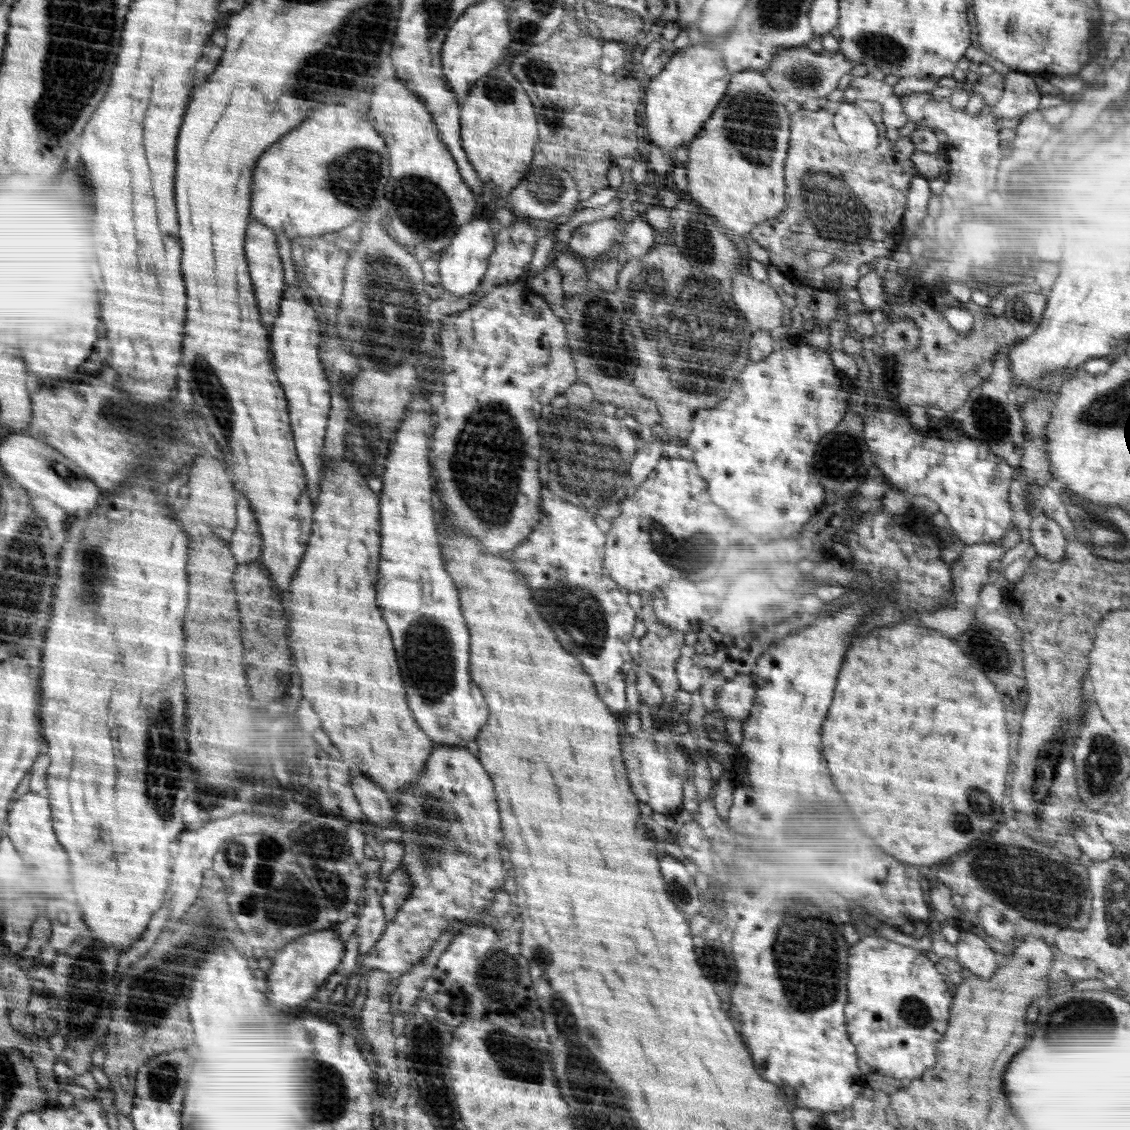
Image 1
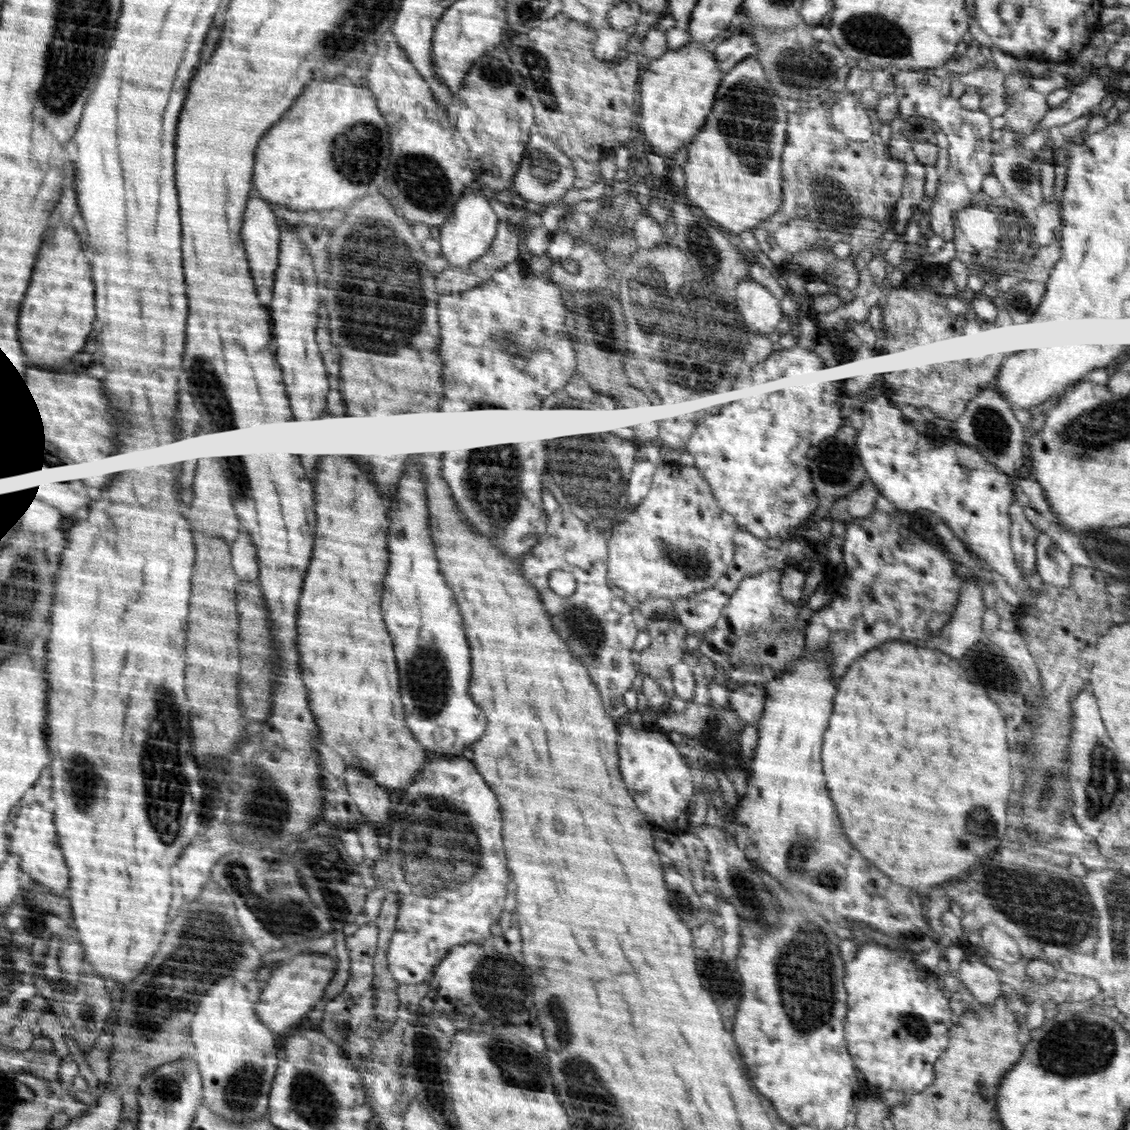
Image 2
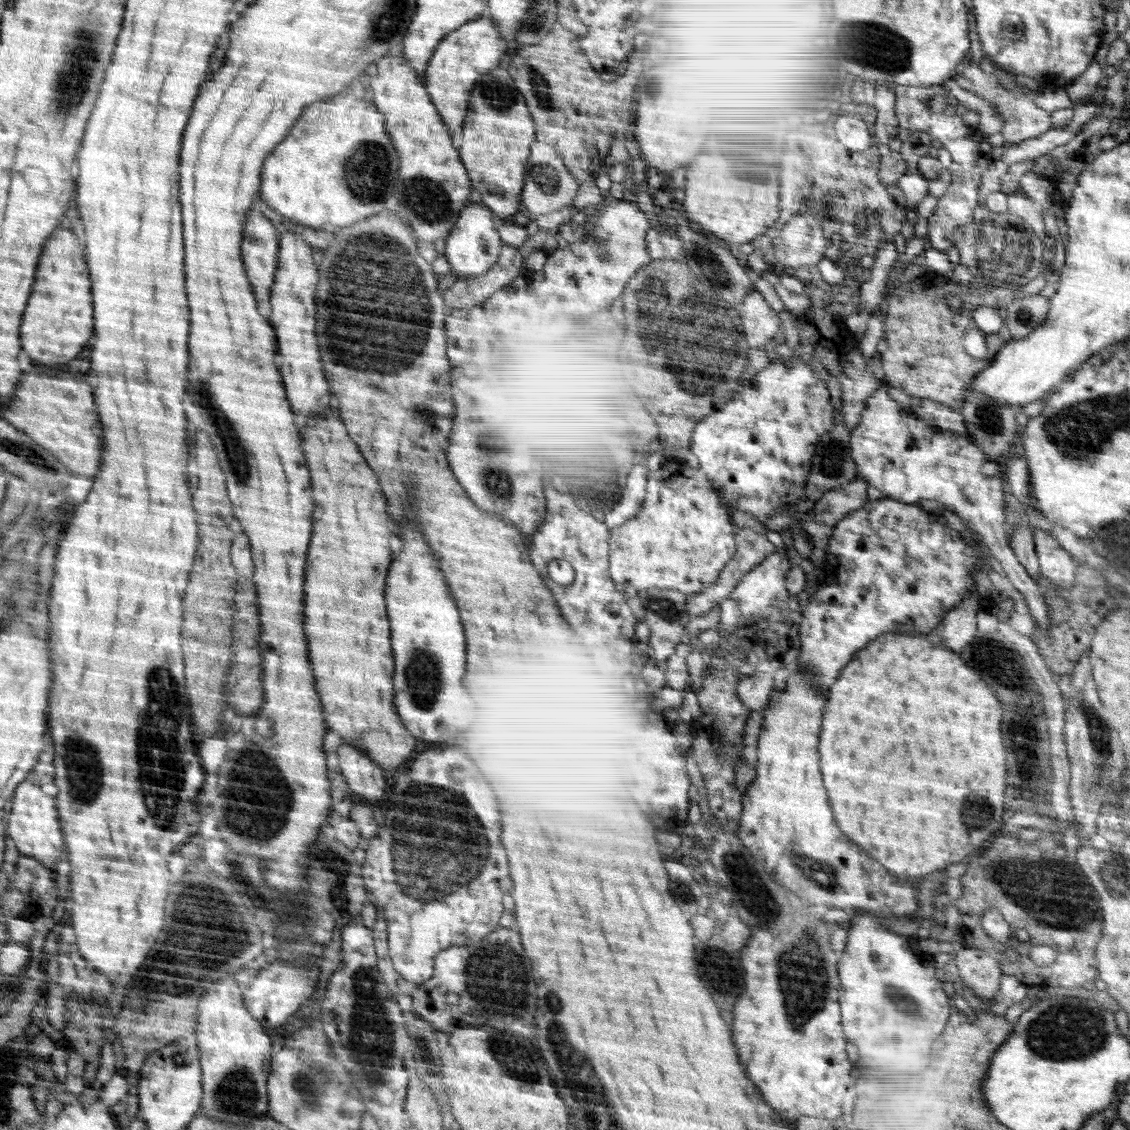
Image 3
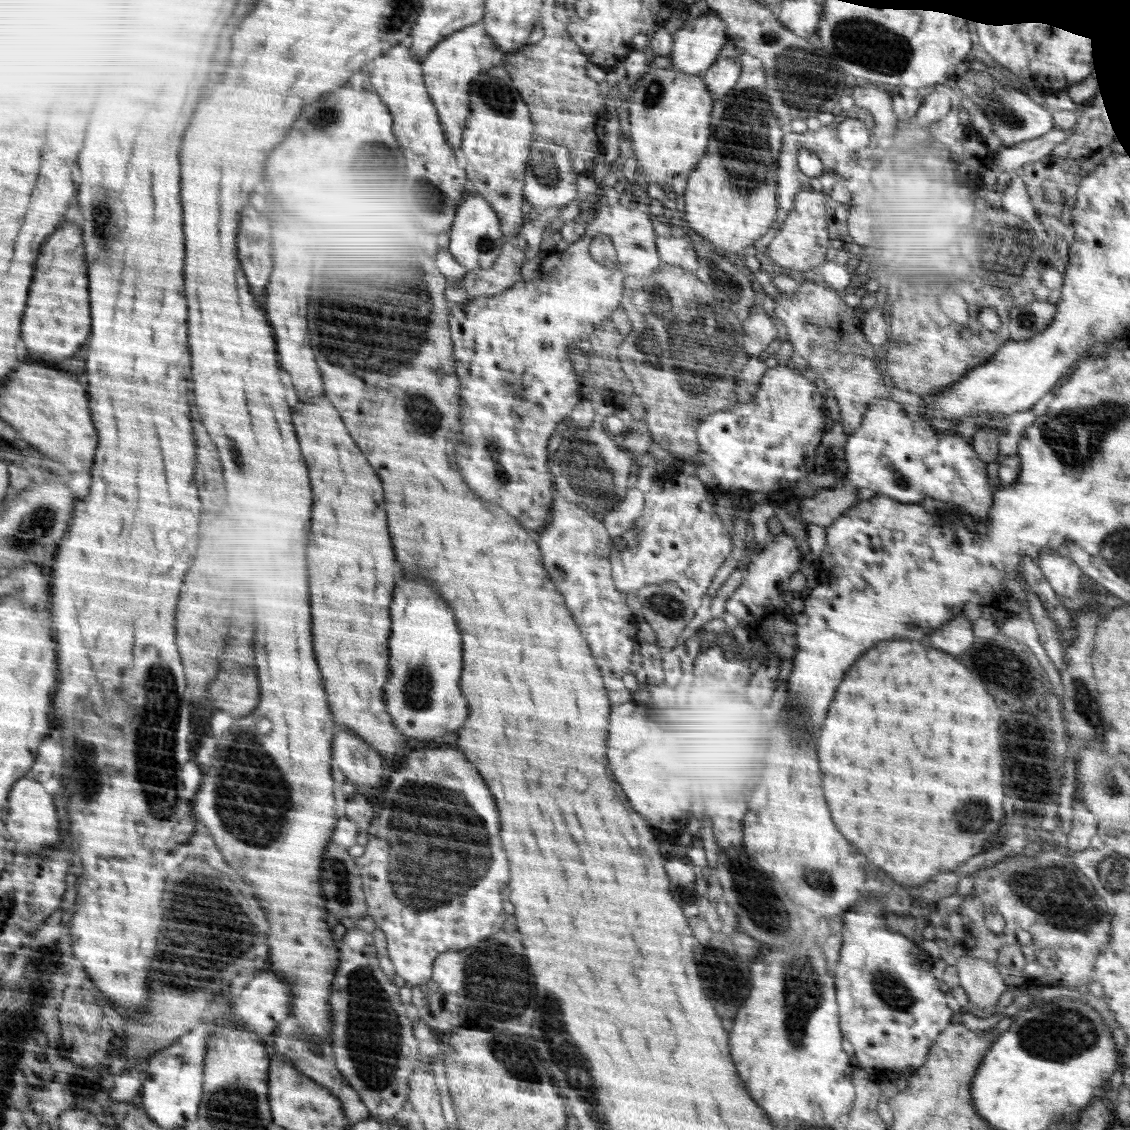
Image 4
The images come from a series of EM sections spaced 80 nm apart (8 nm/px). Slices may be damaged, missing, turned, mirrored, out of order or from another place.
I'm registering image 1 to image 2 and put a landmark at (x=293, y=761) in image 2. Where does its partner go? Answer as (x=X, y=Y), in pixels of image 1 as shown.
(x=291, y=749)

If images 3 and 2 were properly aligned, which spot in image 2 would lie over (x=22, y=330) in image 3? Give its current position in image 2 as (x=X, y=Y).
(x=21, y=322)

